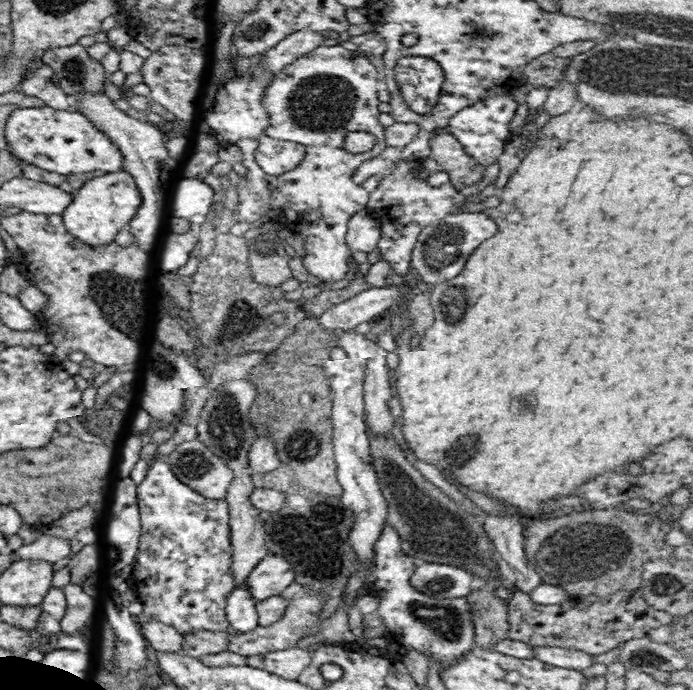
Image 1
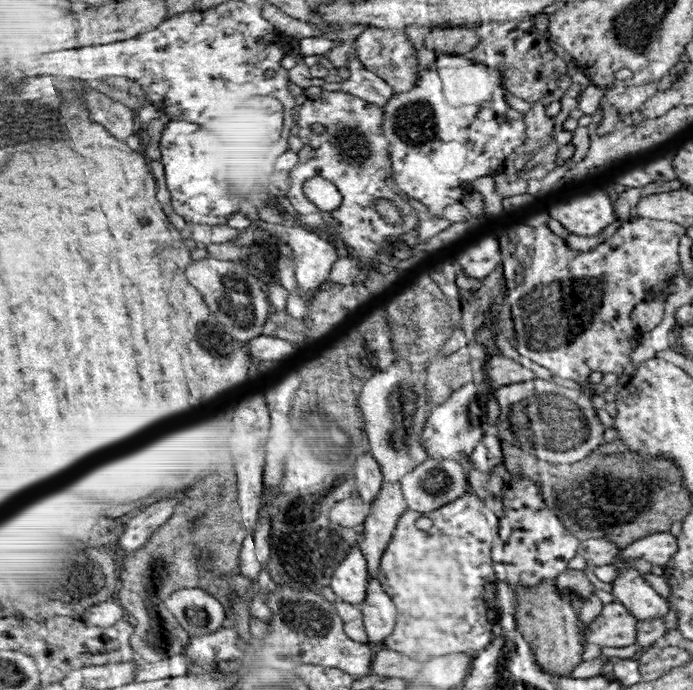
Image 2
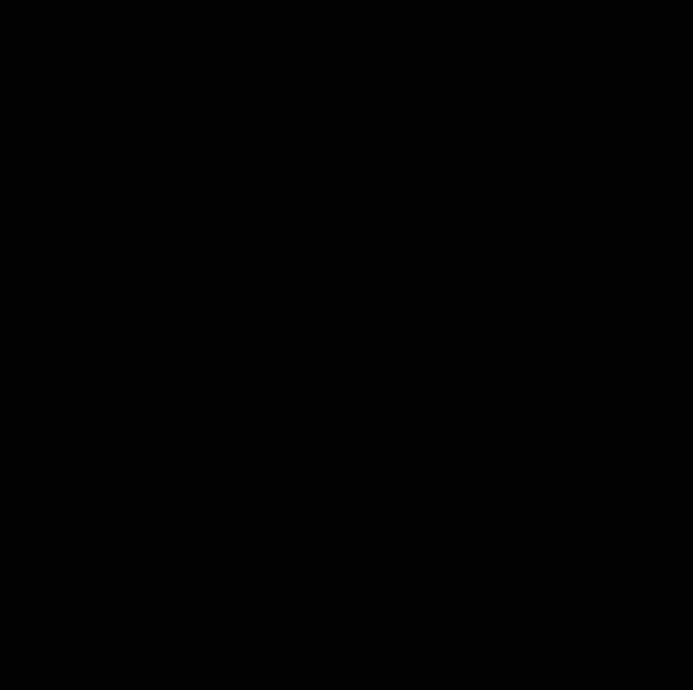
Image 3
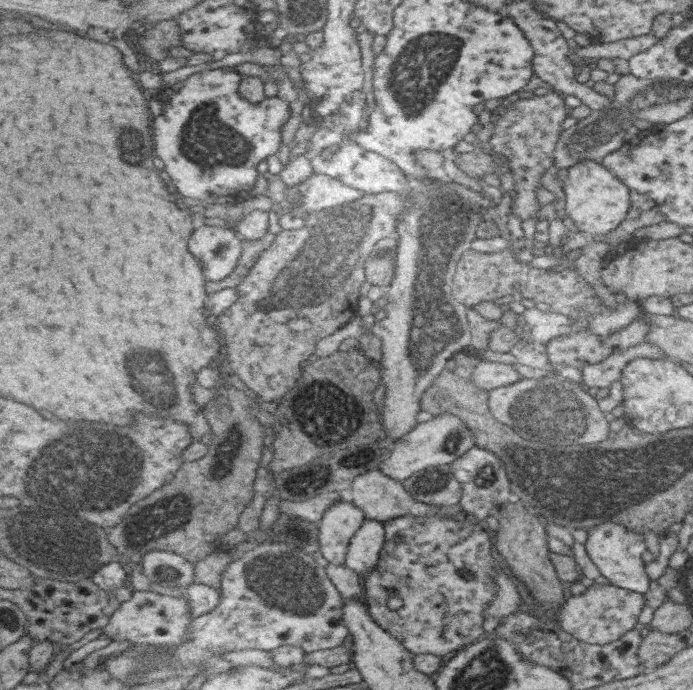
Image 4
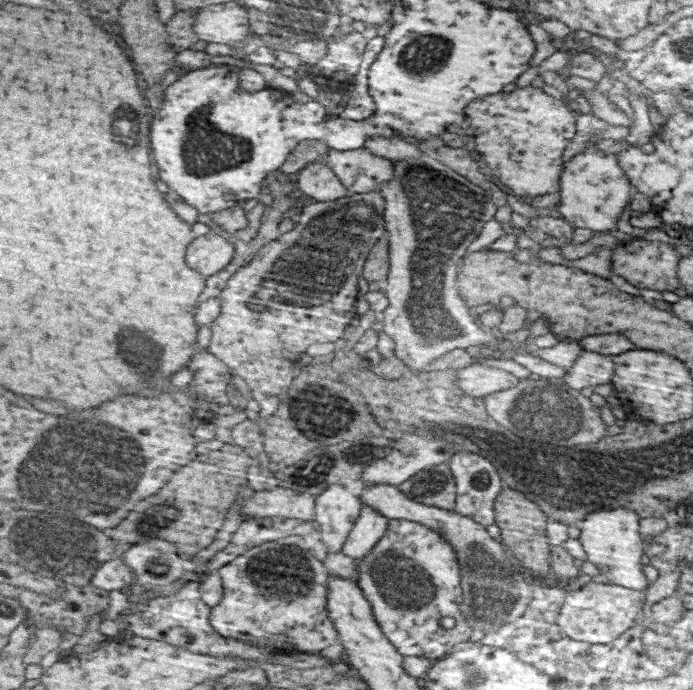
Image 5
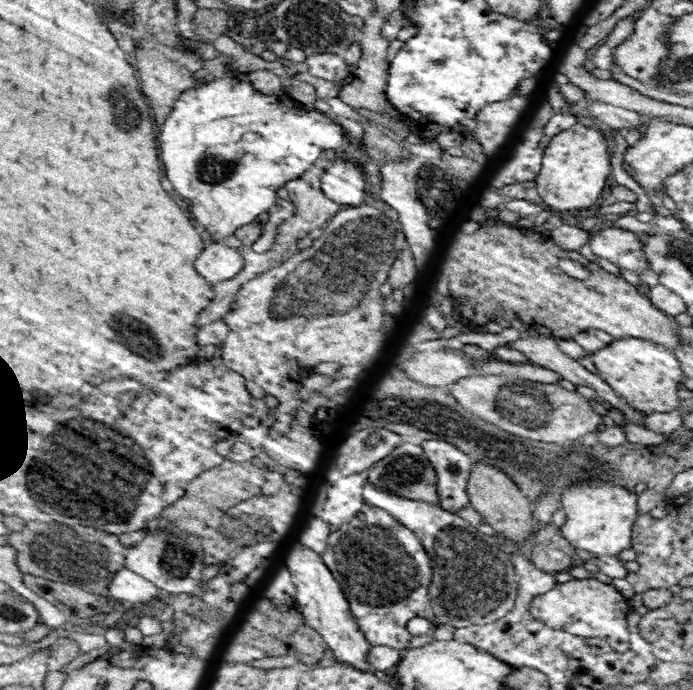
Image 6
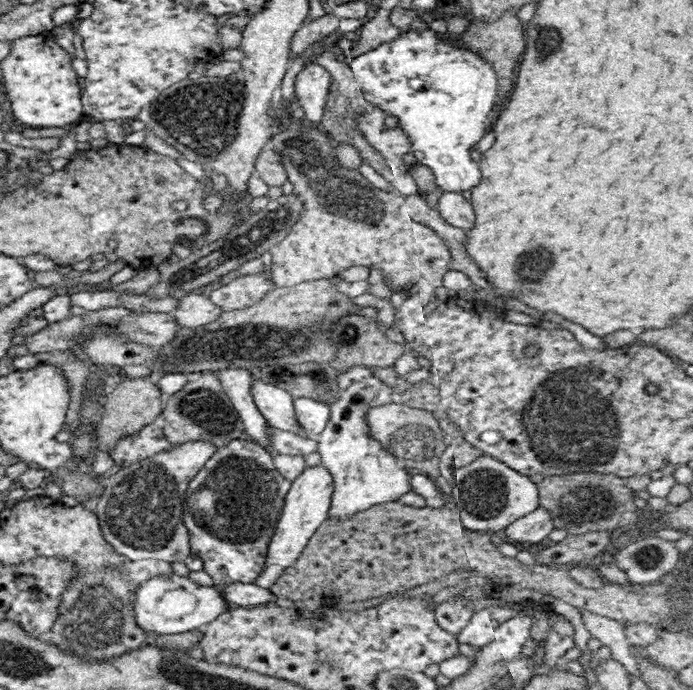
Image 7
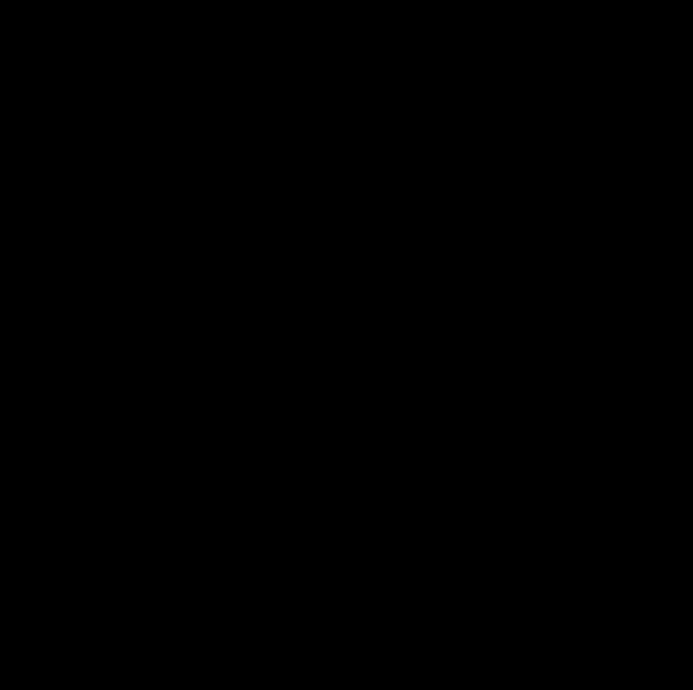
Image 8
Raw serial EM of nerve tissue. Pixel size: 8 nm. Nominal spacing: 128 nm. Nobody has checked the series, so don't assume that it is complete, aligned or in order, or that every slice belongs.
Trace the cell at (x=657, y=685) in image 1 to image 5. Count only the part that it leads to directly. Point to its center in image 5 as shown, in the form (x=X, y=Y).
(x=9, y=675)

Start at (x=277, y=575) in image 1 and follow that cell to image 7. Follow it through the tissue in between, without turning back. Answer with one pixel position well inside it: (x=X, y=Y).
(x=311, y=416)

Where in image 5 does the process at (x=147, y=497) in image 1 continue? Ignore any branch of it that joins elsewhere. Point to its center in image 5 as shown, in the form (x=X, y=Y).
(x=413, y=578)

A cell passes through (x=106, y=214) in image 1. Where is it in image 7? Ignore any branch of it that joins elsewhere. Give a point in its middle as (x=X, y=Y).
(x=36, y=75)

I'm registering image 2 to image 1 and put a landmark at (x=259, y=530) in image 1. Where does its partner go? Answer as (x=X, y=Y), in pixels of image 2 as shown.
(x=366, y=545)

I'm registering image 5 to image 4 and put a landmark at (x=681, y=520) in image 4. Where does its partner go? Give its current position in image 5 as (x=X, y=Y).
(x=681, y=520)

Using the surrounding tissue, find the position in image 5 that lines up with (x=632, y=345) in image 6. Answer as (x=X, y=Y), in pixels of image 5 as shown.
(x=643, y=351)

